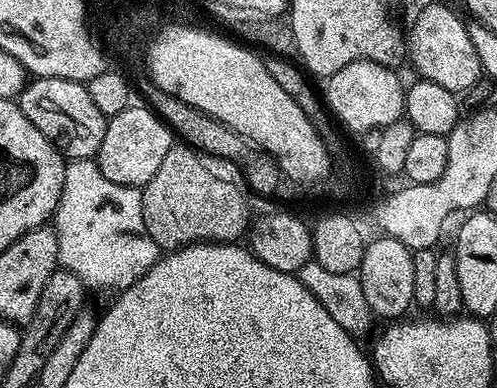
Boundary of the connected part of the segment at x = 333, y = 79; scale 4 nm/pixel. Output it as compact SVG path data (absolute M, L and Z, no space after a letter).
M371 60L348 62L348 66L344 66L344 70L336 70L336 74L325 77L325 107L347 133L377 133L379 130L387 128L392 122L403 119L406 111L404 84L398 81L398 75L399 73L395 69L385 68Z

